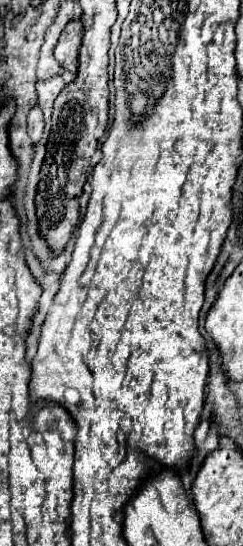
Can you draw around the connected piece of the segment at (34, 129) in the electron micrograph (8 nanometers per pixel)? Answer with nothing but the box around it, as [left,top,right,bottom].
[29,105,43,143]

